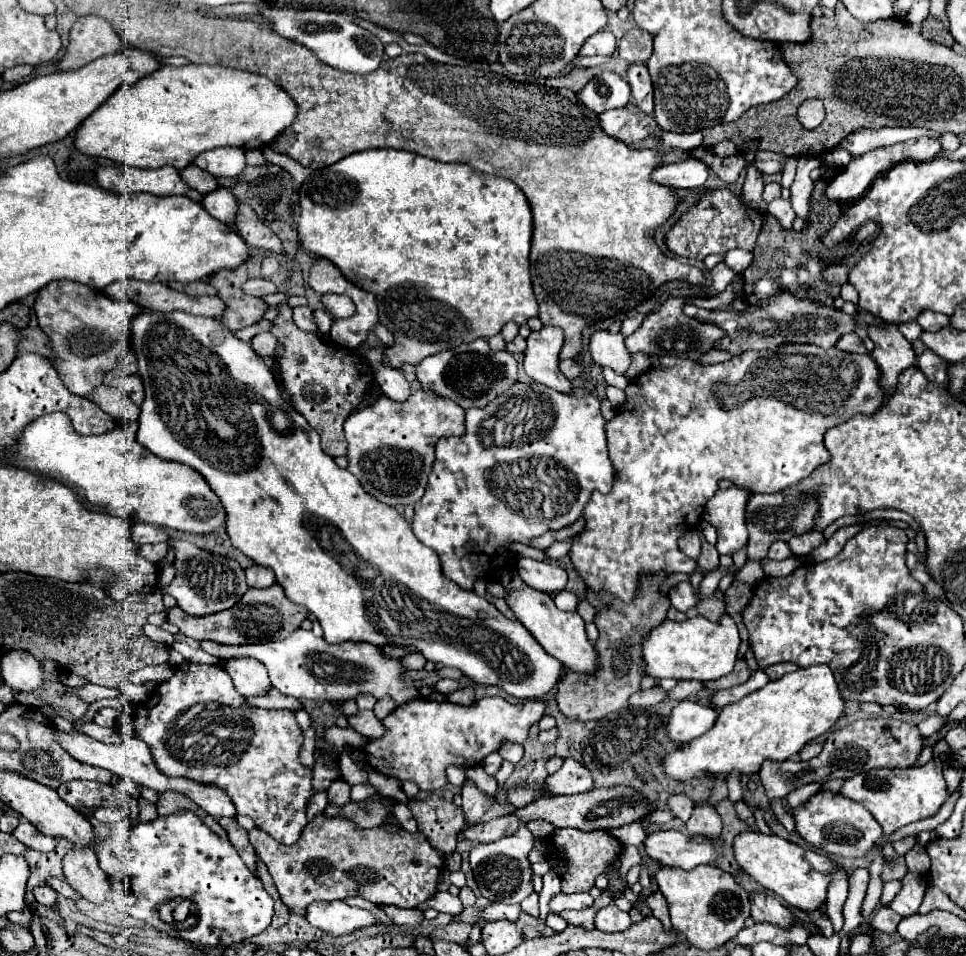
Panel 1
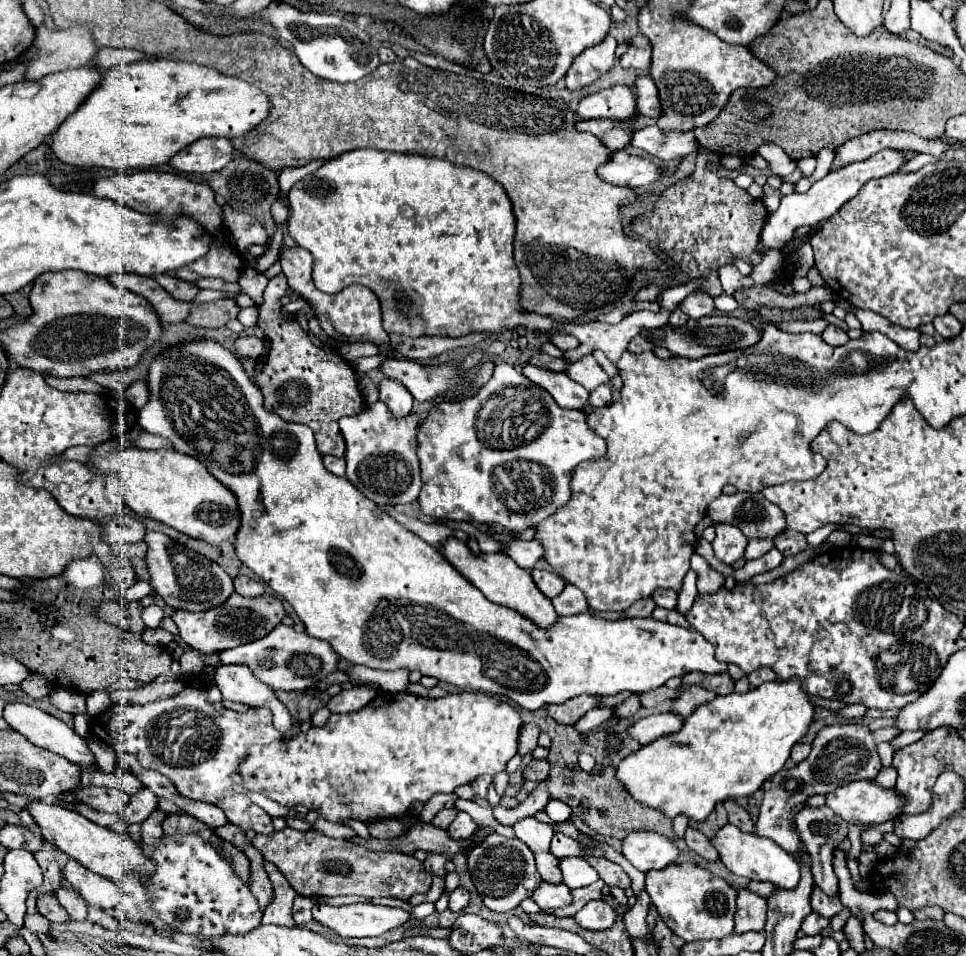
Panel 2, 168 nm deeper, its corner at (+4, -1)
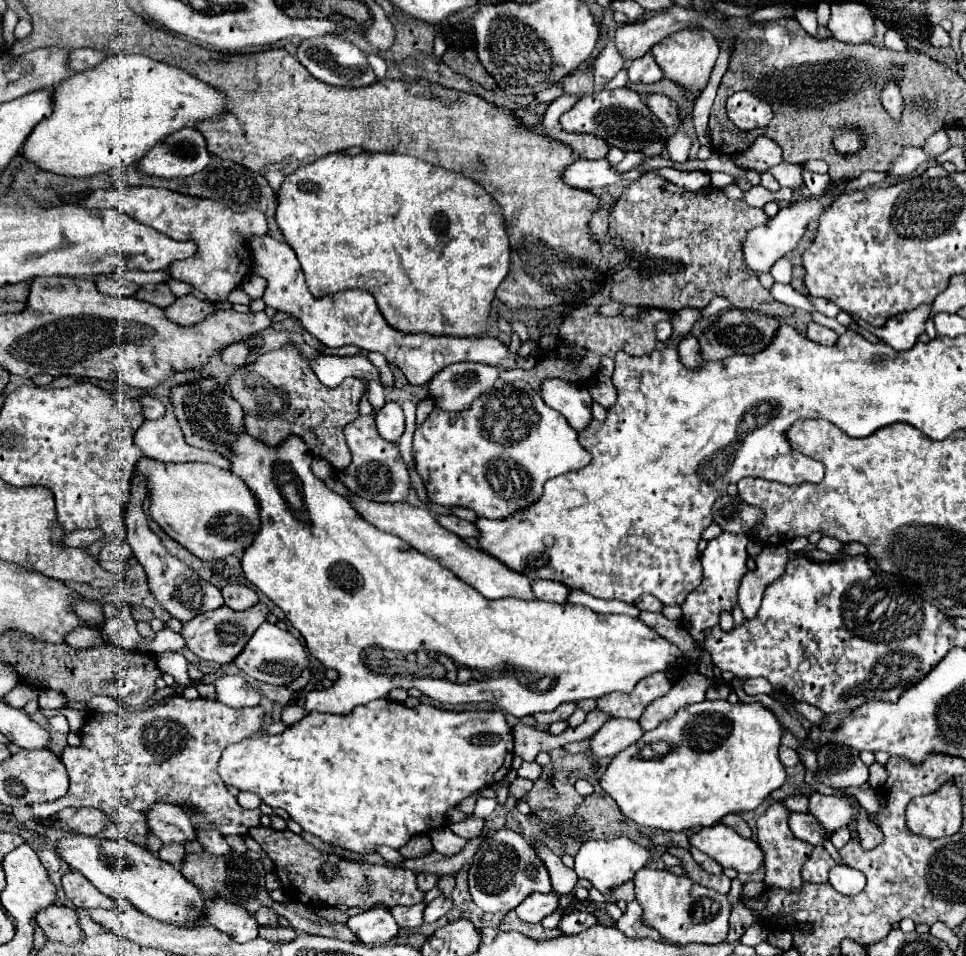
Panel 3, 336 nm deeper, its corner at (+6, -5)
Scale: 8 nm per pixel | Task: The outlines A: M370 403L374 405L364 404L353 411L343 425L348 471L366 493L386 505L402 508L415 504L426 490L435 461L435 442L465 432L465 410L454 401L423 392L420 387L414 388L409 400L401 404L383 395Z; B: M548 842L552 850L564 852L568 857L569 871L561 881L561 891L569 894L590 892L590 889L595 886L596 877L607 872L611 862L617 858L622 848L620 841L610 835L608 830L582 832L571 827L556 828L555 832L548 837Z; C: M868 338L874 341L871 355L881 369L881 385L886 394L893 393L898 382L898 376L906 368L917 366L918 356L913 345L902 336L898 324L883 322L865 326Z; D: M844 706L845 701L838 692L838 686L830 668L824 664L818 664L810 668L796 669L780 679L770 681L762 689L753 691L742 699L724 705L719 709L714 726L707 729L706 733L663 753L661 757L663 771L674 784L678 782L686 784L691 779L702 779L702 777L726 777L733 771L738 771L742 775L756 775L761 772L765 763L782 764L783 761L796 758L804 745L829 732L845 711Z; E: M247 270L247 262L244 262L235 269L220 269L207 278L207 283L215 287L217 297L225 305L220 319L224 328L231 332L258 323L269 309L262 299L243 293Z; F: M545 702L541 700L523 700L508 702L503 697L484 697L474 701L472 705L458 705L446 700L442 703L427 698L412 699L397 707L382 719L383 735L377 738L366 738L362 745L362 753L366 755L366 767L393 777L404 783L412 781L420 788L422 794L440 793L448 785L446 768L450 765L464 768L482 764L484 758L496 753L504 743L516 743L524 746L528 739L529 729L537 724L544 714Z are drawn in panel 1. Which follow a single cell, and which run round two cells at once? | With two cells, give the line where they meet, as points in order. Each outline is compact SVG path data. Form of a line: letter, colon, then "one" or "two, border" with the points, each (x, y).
A: one
B: one
C: one
D: one
E: one
F: one

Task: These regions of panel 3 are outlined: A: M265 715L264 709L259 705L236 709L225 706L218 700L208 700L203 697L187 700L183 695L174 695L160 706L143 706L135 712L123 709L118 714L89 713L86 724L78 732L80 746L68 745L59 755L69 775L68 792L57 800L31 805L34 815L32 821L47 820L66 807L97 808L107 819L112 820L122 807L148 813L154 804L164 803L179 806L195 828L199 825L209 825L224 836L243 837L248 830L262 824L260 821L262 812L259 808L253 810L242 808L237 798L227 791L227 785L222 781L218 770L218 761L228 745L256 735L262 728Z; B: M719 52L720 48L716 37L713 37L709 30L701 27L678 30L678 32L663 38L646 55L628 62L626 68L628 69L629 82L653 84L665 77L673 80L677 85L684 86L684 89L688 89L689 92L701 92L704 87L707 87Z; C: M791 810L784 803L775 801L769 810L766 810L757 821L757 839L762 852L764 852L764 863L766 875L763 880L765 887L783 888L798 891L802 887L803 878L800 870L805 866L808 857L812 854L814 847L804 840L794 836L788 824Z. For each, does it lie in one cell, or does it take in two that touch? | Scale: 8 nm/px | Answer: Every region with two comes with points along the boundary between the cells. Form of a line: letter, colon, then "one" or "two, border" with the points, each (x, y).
A: one
B: two, border (651, 51), (655, 63), (664, 76)
C: one

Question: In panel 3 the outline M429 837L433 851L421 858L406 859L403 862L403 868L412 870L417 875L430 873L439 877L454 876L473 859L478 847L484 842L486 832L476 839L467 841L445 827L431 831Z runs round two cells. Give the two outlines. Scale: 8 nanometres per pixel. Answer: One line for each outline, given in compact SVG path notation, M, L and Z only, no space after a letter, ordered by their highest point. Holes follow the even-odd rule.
M448 827L431 831L429 837L433 845L433 851L448 858L461 852L467 844L465 838L457 836Z
M483 832L478 838L470 839L467 841L466 847L462 849L461 852L451 856L451 858L442 856L436 851L432 851L426 856L421 856L421 858L406 859L403 862L403 868L412 870L414 874L430 873L435 876L454 876L460 871L465 864L469 864L473 859L474 854L478 851L480 844L484 842L486 837L486 832Z

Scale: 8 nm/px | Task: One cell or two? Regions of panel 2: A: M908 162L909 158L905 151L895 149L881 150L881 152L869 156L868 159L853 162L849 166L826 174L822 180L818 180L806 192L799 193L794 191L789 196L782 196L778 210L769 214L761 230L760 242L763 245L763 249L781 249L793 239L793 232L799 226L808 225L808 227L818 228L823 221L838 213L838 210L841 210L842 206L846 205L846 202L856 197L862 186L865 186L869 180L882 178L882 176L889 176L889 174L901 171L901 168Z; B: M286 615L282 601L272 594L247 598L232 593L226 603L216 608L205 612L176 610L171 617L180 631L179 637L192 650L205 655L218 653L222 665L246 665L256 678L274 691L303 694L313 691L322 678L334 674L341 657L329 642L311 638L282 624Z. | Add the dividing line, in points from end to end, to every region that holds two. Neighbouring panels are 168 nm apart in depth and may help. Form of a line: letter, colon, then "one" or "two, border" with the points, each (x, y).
A: one
B: two, border (280, 623), (263, 637), (233, 648), (224, 649), (218, 653)

